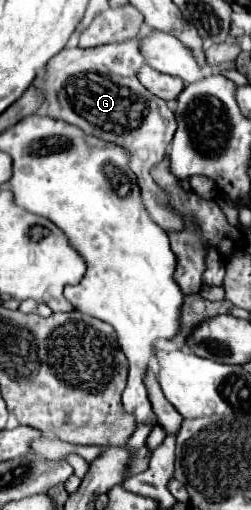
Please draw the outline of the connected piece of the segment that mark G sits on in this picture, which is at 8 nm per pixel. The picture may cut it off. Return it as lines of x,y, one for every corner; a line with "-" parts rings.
138,36
96,48
64,48
58,56
50,58
44,74
36,76
32,86
48,104
46,114
50,118
64,120
90,136
98,136
126,148
132,154
130,168
138,176
142,200
152,220
166,232
180,232
184,226
182,214
168,206
166,190
152,180
150,172
150,168
158,166
166,158
168,144
176,132
176,118
172,110
168,110
166,102
148,92
136,78
136,70
144,64
140,42
142,38

